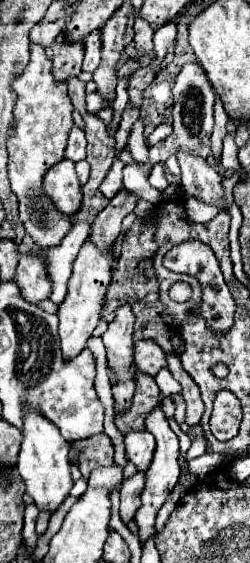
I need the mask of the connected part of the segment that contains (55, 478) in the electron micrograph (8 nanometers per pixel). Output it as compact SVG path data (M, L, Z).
M29 407L23 413L23 429L21 429L23 441L17 457L17 471L27 487L27 495L35 501L39 509L57 511L57 507L63 503L63 499L69 495L69 489L73 487L71 471L69 471L69 449L71 445L61 437L59 429L41 415L35 407Z

